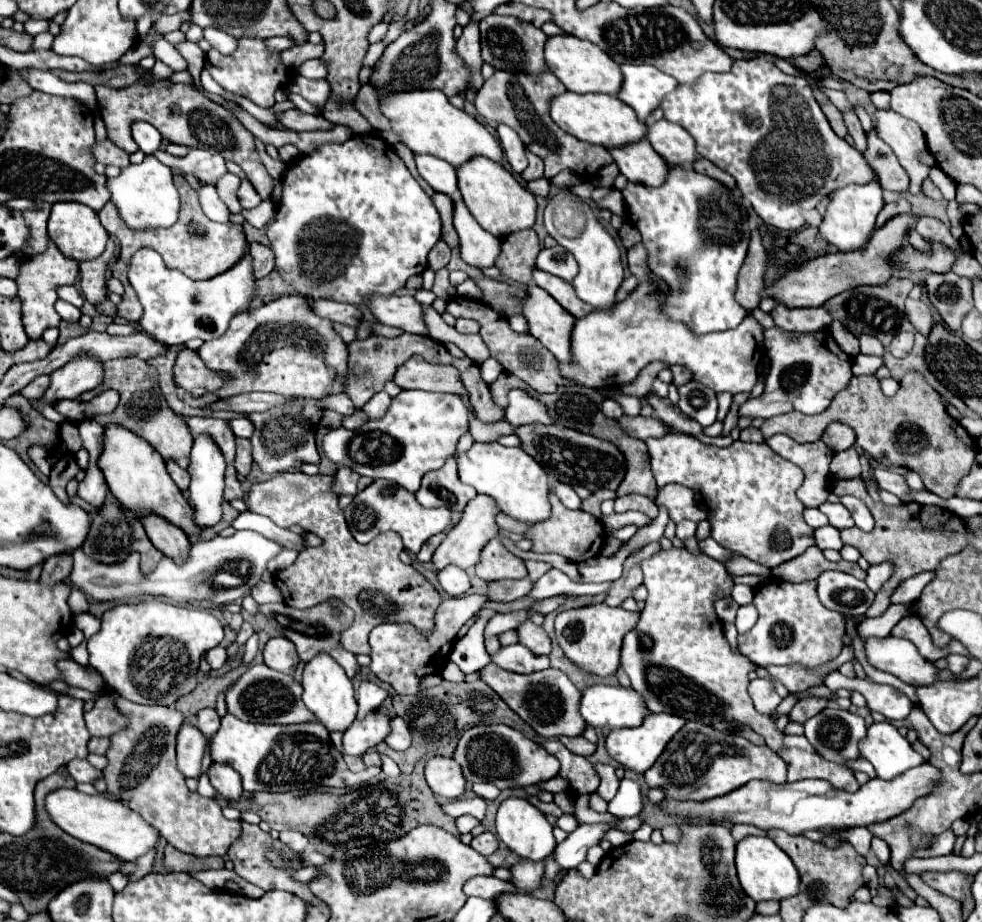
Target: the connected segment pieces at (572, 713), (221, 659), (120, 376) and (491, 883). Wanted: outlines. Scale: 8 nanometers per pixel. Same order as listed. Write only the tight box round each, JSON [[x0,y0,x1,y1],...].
[[480,663,586,737],[206,647,228,669],[98,357,193,467],[464,877,518,899]]

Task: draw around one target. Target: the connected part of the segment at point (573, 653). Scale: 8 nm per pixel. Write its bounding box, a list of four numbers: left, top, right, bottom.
[556,603,640,677]

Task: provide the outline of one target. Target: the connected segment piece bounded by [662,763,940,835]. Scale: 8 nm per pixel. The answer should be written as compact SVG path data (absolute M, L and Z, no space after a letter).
M922 763L910 771L896 775L890 781L870 779L856 793L838 791L828 781L804 779L796 783L774 785L768 781L750 781L748 785L712 801L672 801L664 799L662 807L668 813L684 817L706 817L716 823L748 823L760 829L784 829L790 835L800 835L810 829L824 827L868 827L878 821L886 821L910 809L918 797L930 795L940 781L940 769L930 763Z

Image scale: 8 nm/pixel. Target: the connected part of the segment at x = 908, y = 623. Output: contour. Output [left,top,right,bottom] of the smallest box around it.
[892,615,966,663]

